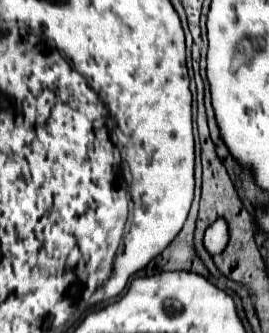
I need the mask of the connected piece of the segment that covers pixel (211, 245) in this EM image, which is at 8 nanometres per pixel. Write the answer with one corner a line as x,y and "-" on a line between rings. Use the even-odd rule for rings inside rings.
217,220
217,222
213,222
213,224
205,230
203,244
205,244
205,250
207,250
211,256
215,256
226,248
227,240
229,240
227,224
225,224
225,220

